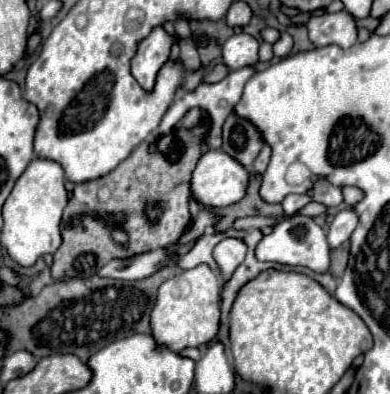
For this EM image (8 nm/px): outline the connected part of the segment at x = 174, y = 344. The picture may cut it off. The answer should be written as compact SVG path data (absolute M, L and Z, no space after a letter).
M201 264L193 270L185 270L157 288L157 300L151 310L151 336L159 346L165 346L173 352L181 352L189 346L201 346L215 340L219 332L219 296L221 296L221 278L211 272L207 264Z

